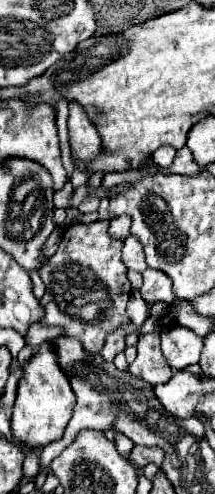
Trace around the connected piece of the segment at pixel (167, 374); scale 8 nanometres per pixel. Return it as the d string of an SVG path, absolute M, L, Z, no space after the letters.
M141 334L137 342L137 358L129 364L131 376L147 380L149 384L163 384L173 376L173 370L165 362L159 350L159 334Z

